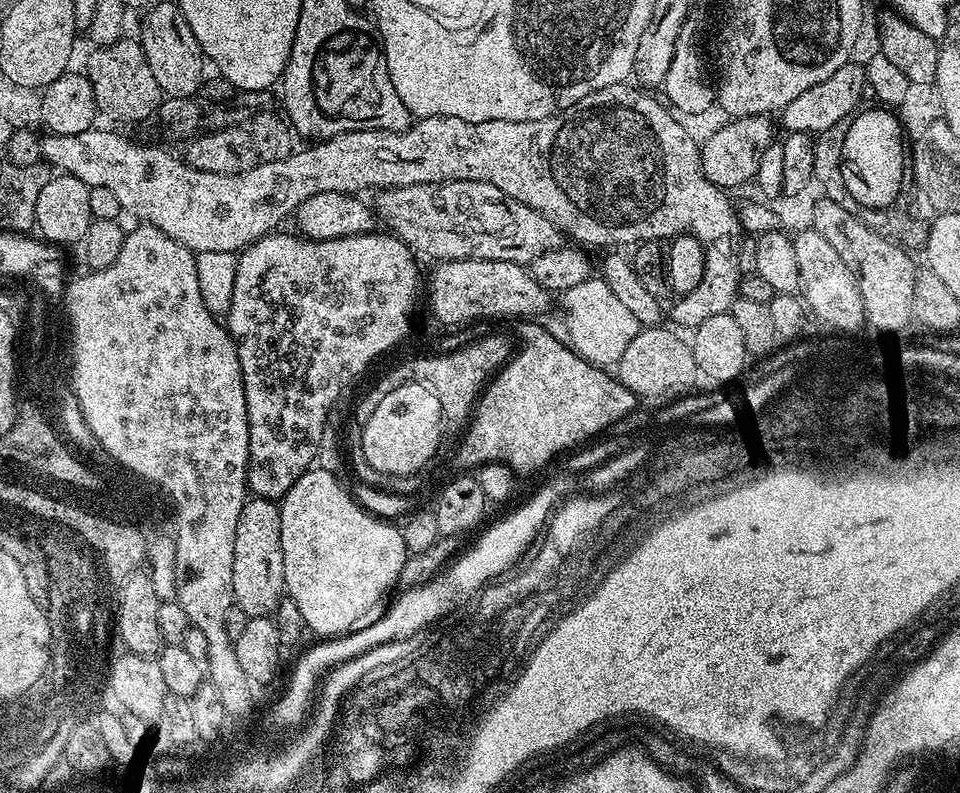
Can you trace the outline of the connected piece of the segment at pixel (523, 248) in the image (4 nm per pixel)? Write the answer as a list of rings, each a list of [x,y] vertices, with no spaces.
[[[447,180],[444,184],[415,184],[414,186],[402,186],[401,188],[382,188],[375,193],[374,211],[377,217],[389,227],[391,233],[400,238],[408,247],[416,251],[419,255],[426,255],[436,259],[436,262],[447,262],[449,260],[484,260],[484,261],[510,261],[515,264],[529,265],[534,258],[540,257],[542,254],[551,251],[554,248],[561,247],[562,233],[553,226],[542,214],[538,214],[532,207],[528,207],[522,202],[518,202],[514,198],[510,198],[506,194],[502,194],[502,190],[498,190],[494,186],[490,186],[490,182],[478,182],[477,180]]]

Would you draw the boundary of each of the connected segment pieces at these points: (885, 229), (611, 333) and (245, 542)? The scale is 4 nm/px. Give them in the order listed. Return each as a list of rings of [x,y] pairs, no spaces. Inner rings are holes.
[[[852,116],[842,118],[841,121],[836,122],[830,126],[829,130],[824,130],[817,133],[813,139],[815,146],[814,152],[814,176],[813,179],[819,184],[822,184],[824,190],[823,195],[830,201],[842,207],[842,210],[850,210],[859,216],[864,224],[868,224],[881,236],[889,237],[893,241],[899,242],[905,249],[915,250],[920,244],[923,245],[928,238],[929,225],[923,224],[920,220],[915,220],[912,216],[907,216],[904,212],[892,212],[888,210],[881,210],[879,208],[867,208],[865,204],[857,201],[856,198],[848,191],[846,186],[844,169],[843,169],[843,155],[847,131],[850,130],[850,122]]]
[[[591,276],[586,282],[578,283],[577,286],[570,287],[565,291],[560,300],[562,306],[560,310],[549,311],[542,320],[543,326],[548,332],[558,338],[560,342],[575,350],[584,360],[603,368],[610,368],[618,364],[630,342],[642,330],[641,324],[632,315],[631,311],[617,299],[610,286],[600,276]]]
[[[250,498],[242,506],[242,514],[238,518],[238,530],[234,534],[234,594],[232,595],[235,607],[245,613],[245,617],[272,616],[281,600],[285,599],[286,589],[284,587],[284,563],[282,562],[282,526],[280,525],[280,510],[273,501]]]

